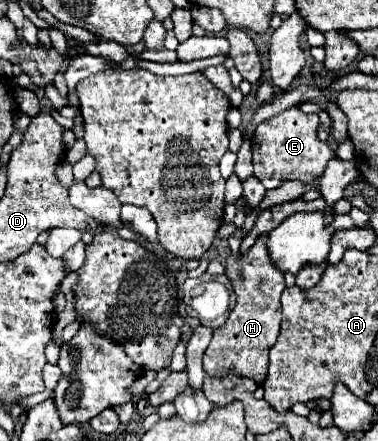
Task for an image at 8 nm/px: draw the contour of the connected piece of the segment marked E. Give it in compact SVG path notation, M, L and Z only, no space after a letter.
M290 108L280 116L262 122L252 138L252 162L254 176L264 184L266 190L278 186L286 180L298 180L302 184L312 184L324 174L324 166L334 158L334 150L320 142L316 136L318 116L308 116L300 108Z

